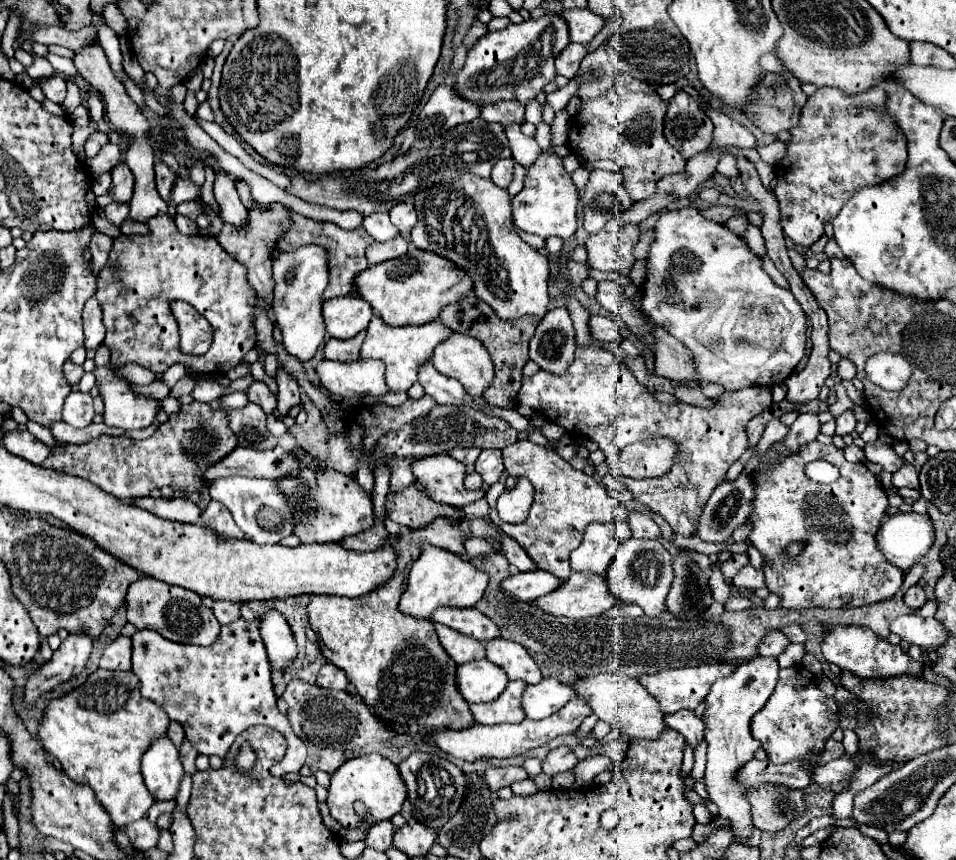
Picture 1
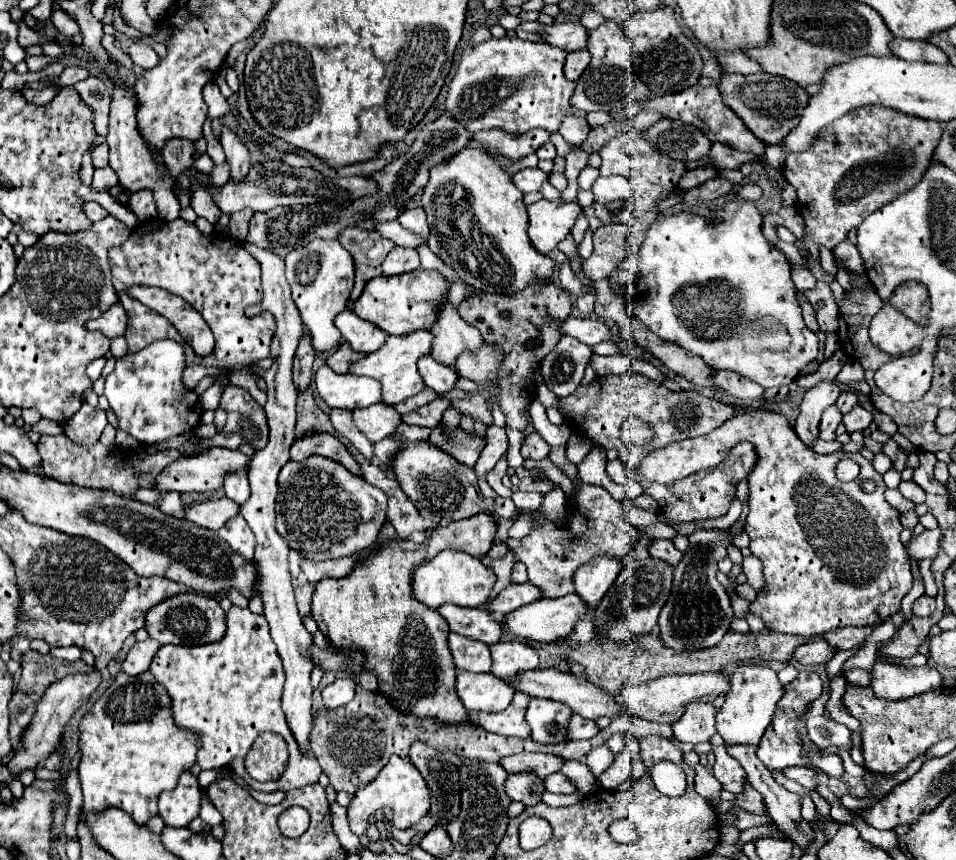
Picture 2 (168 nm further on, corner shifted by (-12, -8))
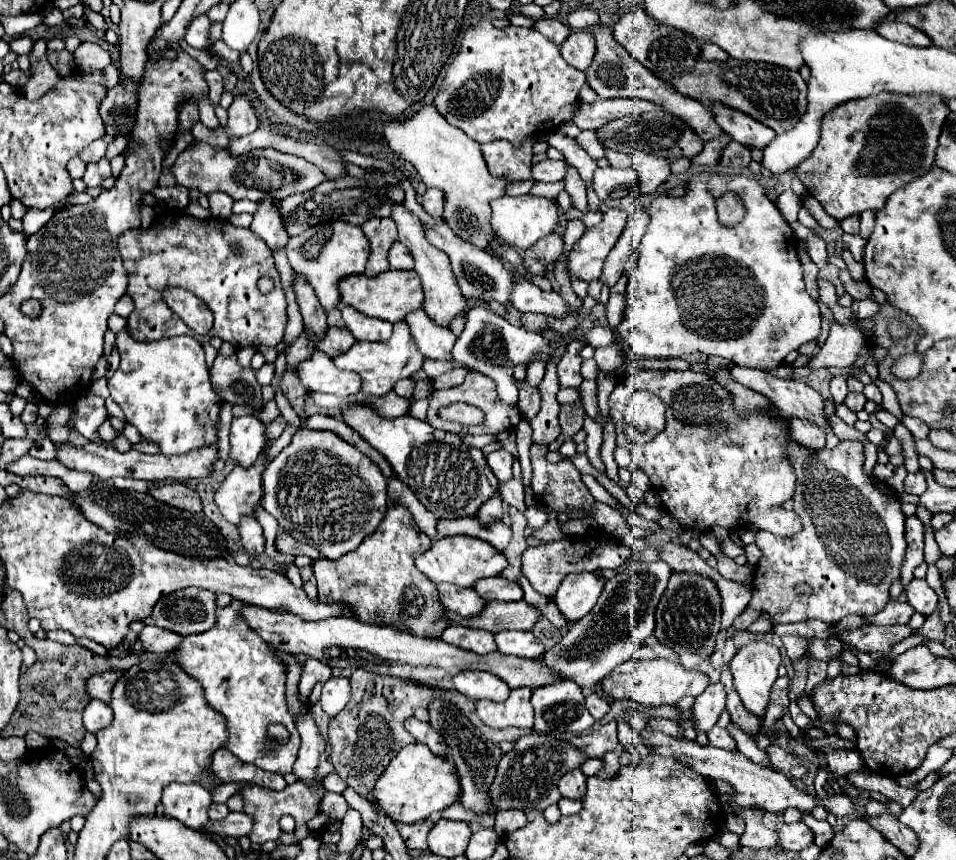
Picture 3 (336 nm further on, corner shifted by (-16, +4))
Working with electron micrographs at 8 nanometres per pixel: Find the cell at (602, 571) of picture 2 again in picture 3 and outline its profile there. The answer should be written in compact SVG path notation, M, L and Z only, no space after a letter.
M594 572L566 576L554 596L554 602L564 620L570 624L584 618L596 604L600 588L604 588L604 580L596 578Z

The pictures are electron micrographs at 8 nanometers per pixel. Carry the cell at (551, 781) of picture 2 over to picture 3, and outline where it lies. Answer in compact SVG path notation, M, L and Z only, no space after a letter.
M574 770L574 772L566 772L558 784L560 794L564 798L572 798L572 800L582 800L582 796L586 794L586 776L582 774L582 770Z

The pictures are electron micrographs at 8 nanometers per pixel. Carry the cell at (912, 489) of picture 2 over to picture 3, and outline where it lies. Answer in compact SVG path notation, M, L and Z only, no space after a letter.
M922 472L908 474L906 480L904 480L904 490L906 490L908 494L916 494L916 496L924 494L924 492L926 492L926 478L924 478L924 474L922 474Z

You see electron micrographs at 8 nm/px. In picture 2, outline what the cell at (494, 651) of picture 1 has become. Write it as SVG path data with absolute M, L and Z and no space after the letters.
M500 642L490 646L492 652L492 674L510 680L520 672L538 668L538 652L522 642Z

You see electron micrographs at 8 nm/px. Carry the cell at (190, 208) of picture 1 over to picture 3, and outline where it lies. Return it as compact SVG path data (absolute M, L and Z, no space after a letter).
M214 192L208 200L210 200L210 212L212 212L214 218L228 220L232 216L232 204L234 204L234 200L228 194Z

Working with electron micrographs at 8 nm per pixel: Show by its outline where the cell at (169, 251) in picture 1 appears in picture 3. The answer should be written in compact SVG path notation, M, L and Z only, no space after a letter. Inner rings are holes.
M180 212L160 216L154 222L156 222L156 228L152 226L148 230L138 228L138 230L126 232L118 244L124 268L128 272L126 294L134 300L134 312L128 316L128 330L134 340L150 342L150 340L160 340L164 337L190 335L202 344L208 342L212 336L220 336L222 340L226 340L234 346L276 346L276 344L280 344L286 322L288 322L286 296L284 296L284 288L280 282L280 274L274 266L272 252L260 236L256 236L250 228L236 228L228 222L216 222L216 220L212 220L212 222L192 220L190 216L184 216ZM230 242L238 242L242 252L234 254L230 250ZM264 274L272 276L276 282L276 288L270 294L260 294L260 290L256 286L258 278ZM168 286L178 286L192 294L206 294L206 306L214 314L212 334L208 334L208 336L196 334L168 308L168 304L162 300L162 292Z

